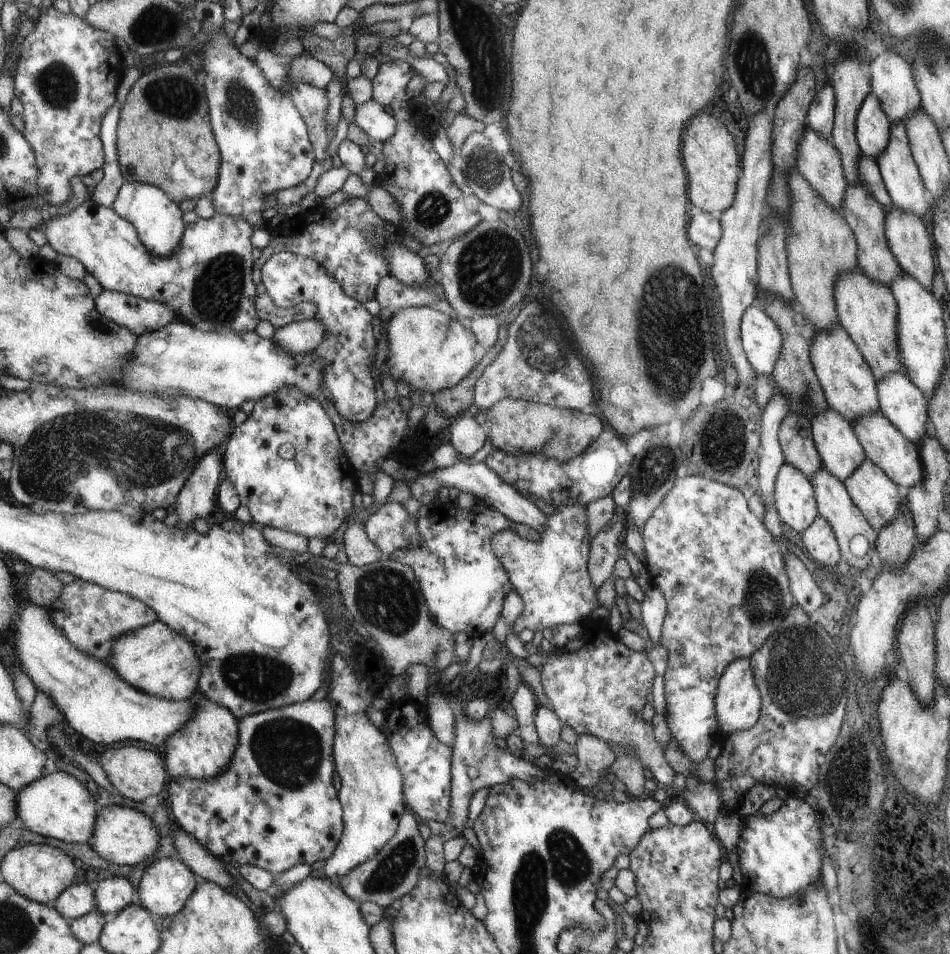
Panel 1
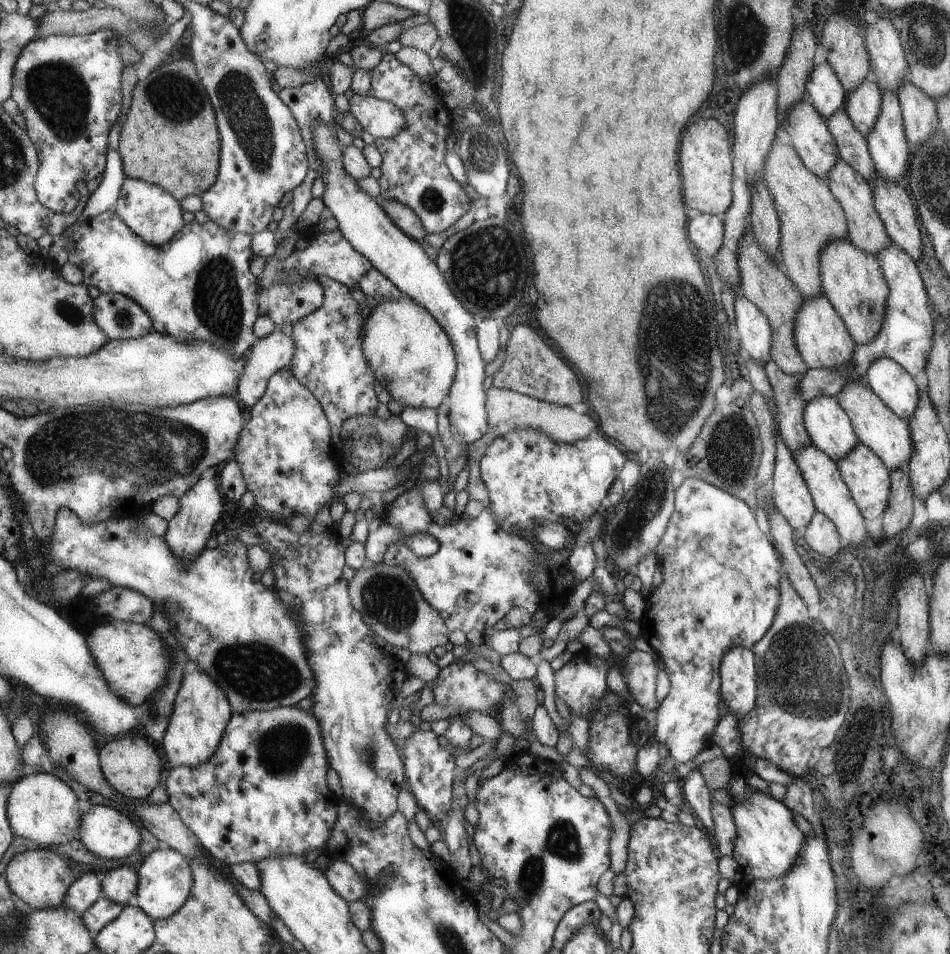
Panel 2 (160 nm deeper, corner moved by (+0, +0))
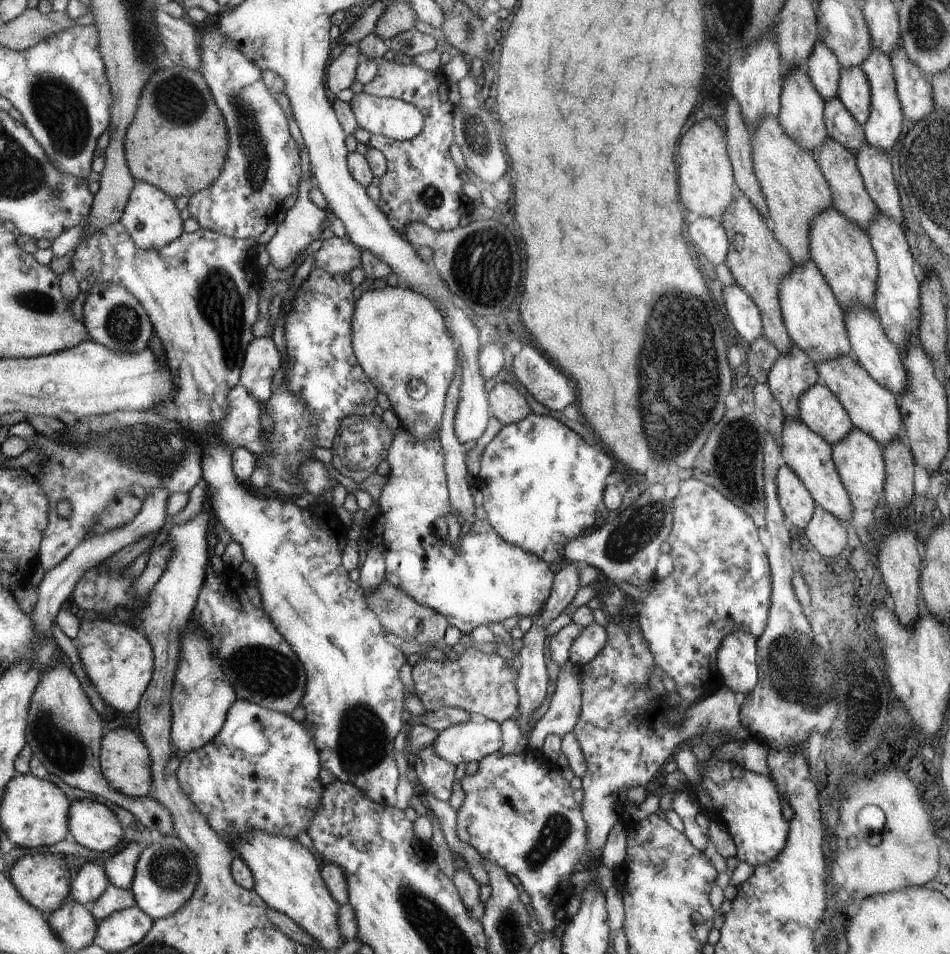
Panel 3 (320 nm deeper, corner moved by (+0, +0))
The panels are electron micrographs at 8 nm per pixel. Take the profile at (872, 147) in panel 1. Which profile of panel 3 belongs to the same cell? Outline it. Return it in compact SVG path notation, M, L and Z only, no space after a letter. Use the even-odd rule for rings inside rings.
M860 67L841 68L836 98L859 124L866 123L870 115L870 86Z

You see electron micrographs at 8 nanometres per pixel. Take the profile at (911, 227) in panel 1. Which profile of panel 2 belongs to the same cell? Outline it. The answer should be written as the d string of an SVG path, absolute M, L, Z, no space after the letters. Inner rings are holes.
M877 173L870 180L874 208L882 219L891 242L903 249L913 260L921 259L921 235L915 220L915 210L907 192L898 183Z

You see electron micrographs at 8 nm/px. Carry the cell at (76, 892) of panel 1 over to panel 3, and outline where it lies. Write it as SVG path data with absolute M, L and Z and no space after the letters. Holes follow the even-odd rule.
M87 862L84 864L71 886L71 900L79 904L91 906L110 887L110 877L107 876L105 867L99 862Z

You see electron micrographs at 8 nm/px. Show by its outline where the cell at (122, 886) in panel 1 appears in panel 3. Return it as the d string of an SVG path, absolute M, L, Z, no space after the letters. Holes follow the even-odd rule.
M137 842L123 844L114 851L104 865L107 876L110 877L110 884L117 886L117 888L132 890L133 880L137 874L137 864L143 852L144 849Z

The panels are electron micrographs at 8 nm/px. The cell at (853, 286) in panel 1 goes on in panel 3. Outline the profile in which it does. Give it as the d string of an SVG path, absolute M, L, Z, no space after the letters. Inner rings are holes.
M827 208L815 216L810 224L810 260L822 273L842 311L845 313L845 310L859 304L877 313L874 298L878 288L878 264L866 232L857 224L851 224L834 208Z

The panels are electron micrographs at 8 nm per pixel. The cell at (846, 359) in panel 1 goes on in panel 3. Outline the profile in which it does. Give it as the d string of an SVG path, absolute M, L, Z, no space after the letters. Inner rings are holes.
M810 259L803 266L794 266L791 274L779 283L779 305L782 306L782 318L790 340L794 346L802 349L816 366L825 362L825 360L835 360L837 356L851 354L845 313L838 305L837 298L831 293L830 286L826 284L822 273L819 272L817 266Z

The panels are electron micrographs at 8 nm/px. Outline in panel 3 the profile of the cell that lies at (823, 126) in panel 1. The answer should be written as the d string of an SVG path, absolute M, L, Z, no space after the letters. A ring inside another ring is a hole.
M815 44L810 58L802 67L824 102L833 100L838 95L841 66L838 58L825 44Z

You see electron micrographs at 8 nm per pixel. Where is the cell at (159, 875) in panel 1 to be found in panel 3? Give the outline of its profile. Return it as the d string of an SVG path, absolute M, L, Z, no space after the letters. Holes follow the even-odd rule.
M162 836L159 842L150 844L141 854L132 892L136 905L155 921L171 916L187 905L200 882L197 856L177 836Z

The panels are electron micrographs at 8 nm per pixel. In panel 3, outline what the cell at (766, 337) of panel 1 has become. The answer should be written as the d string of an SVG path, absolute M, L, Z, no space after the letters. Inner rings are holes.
M735 283L723 286L722 294L733 328L743 340L744 346L750 345L757 336L763 335L762 316L758 306Z

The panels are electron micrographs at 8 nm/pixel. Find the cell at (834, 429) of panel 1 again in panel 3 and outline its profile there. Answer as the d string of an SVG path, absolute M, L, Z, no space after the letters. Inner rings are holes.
M817 382L798 400L798 412L798 419L831 446L845 439L854 427L838 398Z

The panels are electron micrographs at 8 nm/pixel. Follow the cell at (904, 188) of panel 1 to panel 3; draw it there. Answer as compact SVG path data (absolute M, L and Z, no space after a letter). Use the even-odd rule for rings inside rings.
M875 48L866 56L859 67L866 74L870 86L870 115L866 123L862 124L865 142L873 148L883 150L883 152L891 150L891 147L897 142L903 116L901 116L902 106L897 96L897 86L894 82L890 56Z

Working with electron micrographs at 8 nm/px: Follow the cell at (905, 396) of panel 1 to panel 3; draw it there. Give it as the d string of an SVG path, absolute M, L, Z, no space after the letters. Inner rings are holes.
M857 304L855 308L845 310L845 318L847 336L850 337L850 351L853 358L879 385L882 385L889 392L893 393L897 400L901 400L903 388L907 384L905 368L900 360L901 353L887 340L886 334L883 333L878 314L871 312L870 308L863 308L863 306Z

